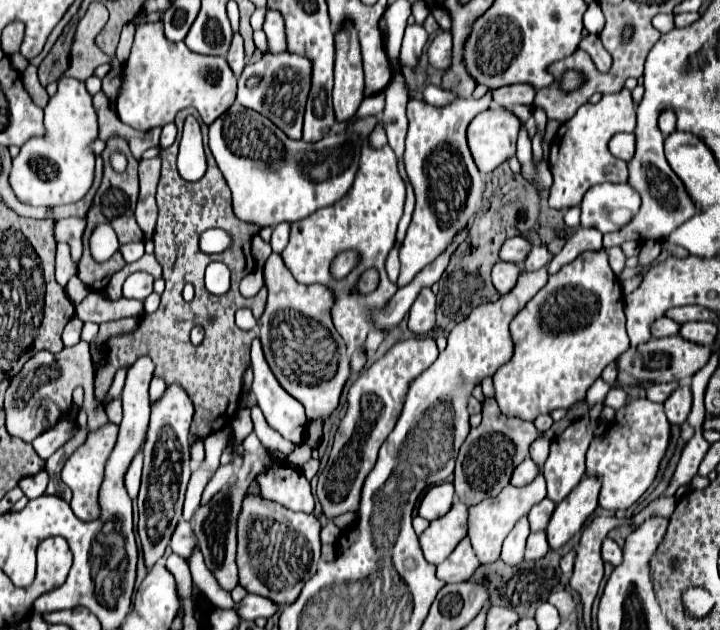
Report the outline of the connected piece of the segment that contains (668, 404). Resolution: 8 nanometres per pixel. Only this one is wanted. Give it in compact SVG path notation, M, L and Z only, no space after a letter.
M680 385L680 389L672 391L672 395L664 401L664 407L668 421L672 425L682 425L692 407L692 391L688 391L688 385Z

